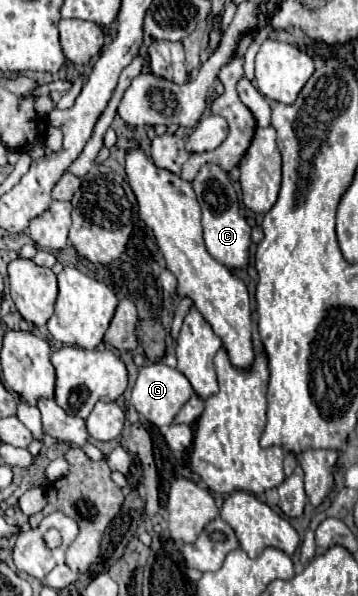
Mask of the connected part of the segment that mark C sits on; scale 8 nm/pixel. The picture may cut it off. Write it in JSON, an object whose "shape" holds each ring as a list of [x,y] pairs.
{"shape":[[[209,162],[201,166],[201,170],[197,172],[191,184],[195,190],[197,202],[201,206],[201,212],[203,212],[201,226],[205,232],[205,246],[209,254],[229,268],[245,268],[249,260],[251,226],[245,222],[243,216],[239,216],[239,198],[237,198],[237,190],[229,174],[219,164]]]}

